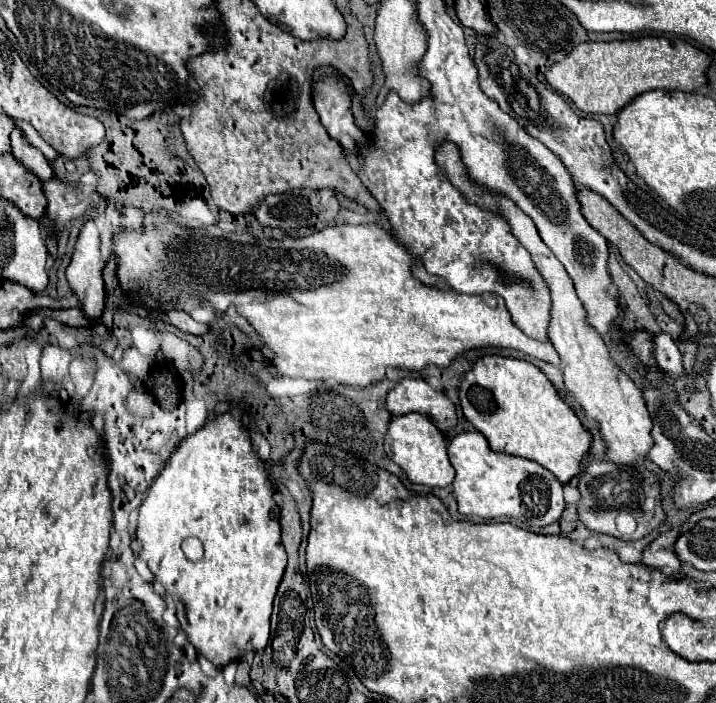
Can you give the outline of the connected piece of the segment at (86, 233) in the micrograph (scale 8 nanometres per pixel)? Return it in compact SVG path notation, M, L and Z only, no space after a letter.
M86 222L80 230L72 262L66 268L66 278L84 316L92 322L100 320L104 312L104 260L100 254L100 232L94 222Z

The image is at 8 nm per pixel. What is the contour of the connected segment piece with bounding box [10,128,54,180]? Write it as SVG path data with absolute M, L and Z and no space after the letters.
M18 128L12 130L10 140L12 140L12 144L14 144L14 154L16 154L16 158L24 164L24 168L28 168L28 170L30 170L34 176L38 176L40 180L50 180L50 178L54 176L54 172L52 172L48 160L44 158L44 154L42 154L36 146L32 146L32 144L22 136L22 132L20 132Z

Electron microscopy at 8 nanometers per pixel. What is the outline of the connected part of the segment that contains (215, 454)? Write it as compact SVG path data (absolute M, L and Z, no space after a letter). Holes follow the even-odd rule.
M230 412L222 414L222 416L216 416L212 422L208 422L204 428L200 428L196 434L188 436L178 448L176 452L170 456L170 464L160 472L160 476L154 480L154 484L150 486L148 490L148 496L146 500L142 502L140 506L140 514L138 514L138 526L136 526L136 532L134 532L134 538L140 542L140 550L138 550L138 558L140 560L146 560L150 572L154 574L152 576L152 584L160 584L164 586L164 596L166 598L172 598L176 602L176 618L180 622L180 628L182 632L188 636L188 642L196 648L198 656L210 660L216 668L224 668L228 666L230 662L240 662L244 658L246 652L262 652L268 644L268 638L270 638L270 614L272 614L272 602L274 602L274 596L276 596L276 588L280 584L280 578L282 578L282 572L286 568L286 550L280 542L280 526L278 526L278 514L280 514L280 508L276 506L276 502L272 500L272 484L268 480L268 474L266 474L266 468L264 468L264 462L252 452L252 444L248 440L248 432L246 432L246 426L242 426L240 418L234 418ZM186 538L198 538L204 546L204 556L198 560L198 562L190 562L186 556L184 556L184 550L182 550L182 542Z

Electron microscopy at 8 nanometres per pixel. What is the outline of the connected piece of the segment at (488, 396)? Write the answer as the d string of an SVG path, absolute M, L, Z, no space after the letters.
M498 354L482 356L474 362L474 366L462 376L460 382L460 406L464 412L464 418L486 436L490 448L494 452L506 452L522 458L530 458L544 468L548 468L562 484L566 484L572 476L580 472L580 462L586 456L590 448L590 432L584 430L572 408L558 396L556 388L550 384L550 380L532 364L516 358L504 358Z

